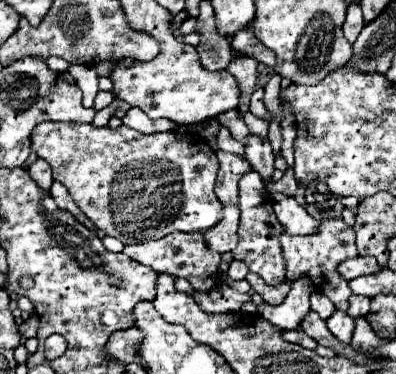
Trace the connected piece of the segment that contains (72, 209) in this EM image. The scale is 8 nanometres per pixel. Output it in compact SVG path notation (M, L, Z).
M52 182L52 188L50 188L50 196L54 198L54 202L56 202L56 206L60 206L60 208L64 208L64 210L68 210L78 222L82 222L84 226L88 226L88 228L92 228L92 222L88 222L88 216L72 202L72 198L70 198L70 194L68 194L68 190L66 190L66 186L62 186L60 182Z

